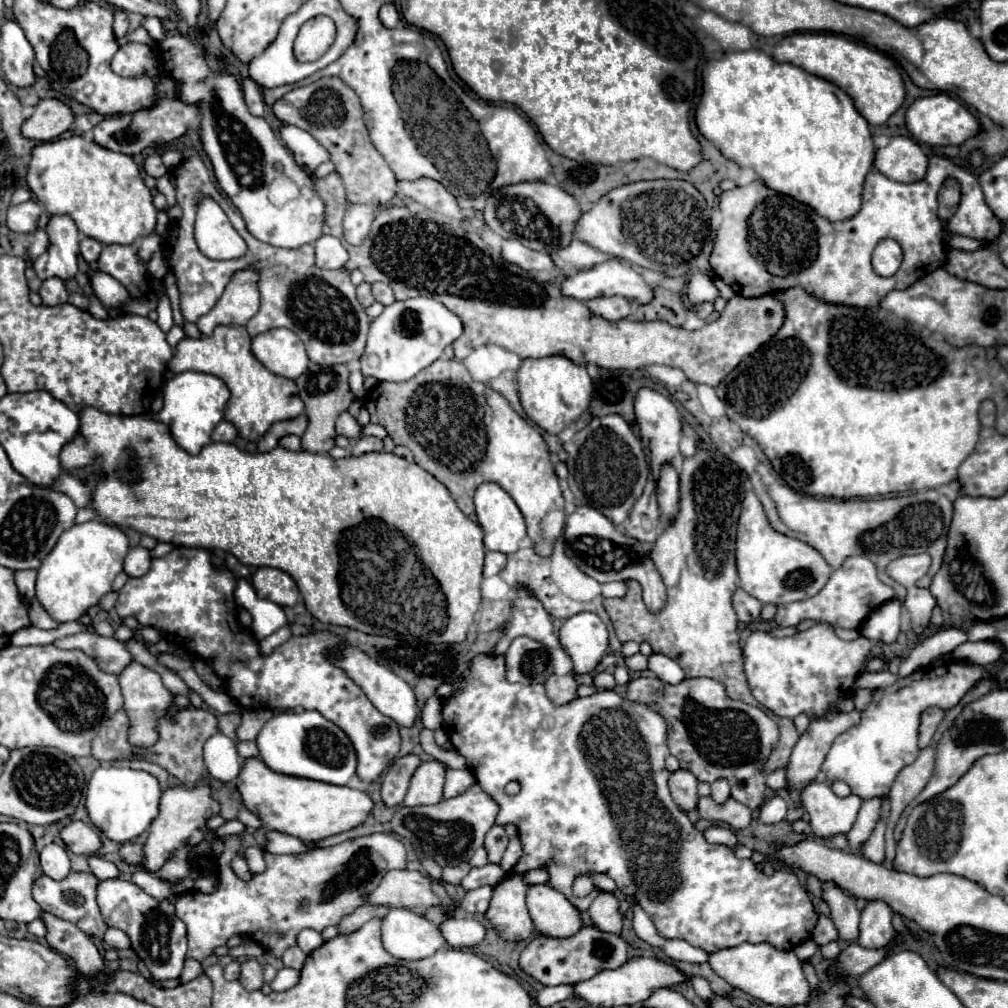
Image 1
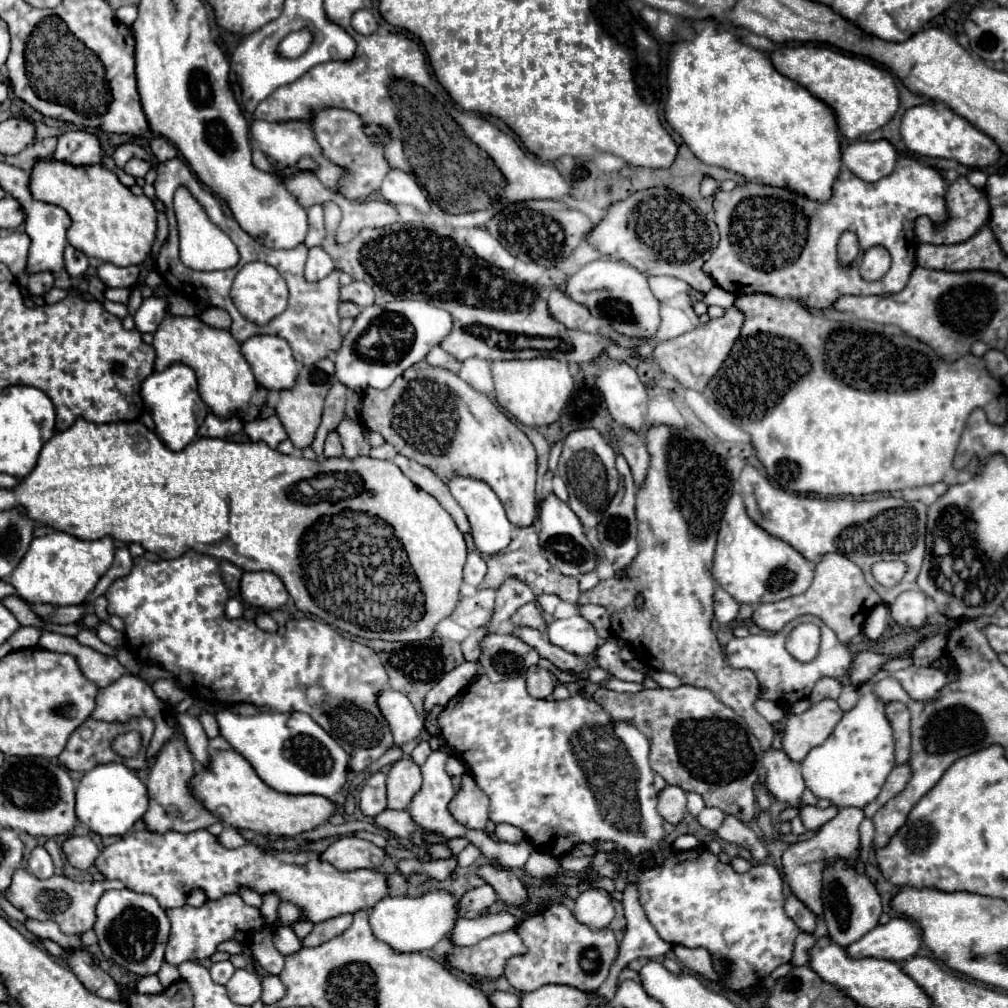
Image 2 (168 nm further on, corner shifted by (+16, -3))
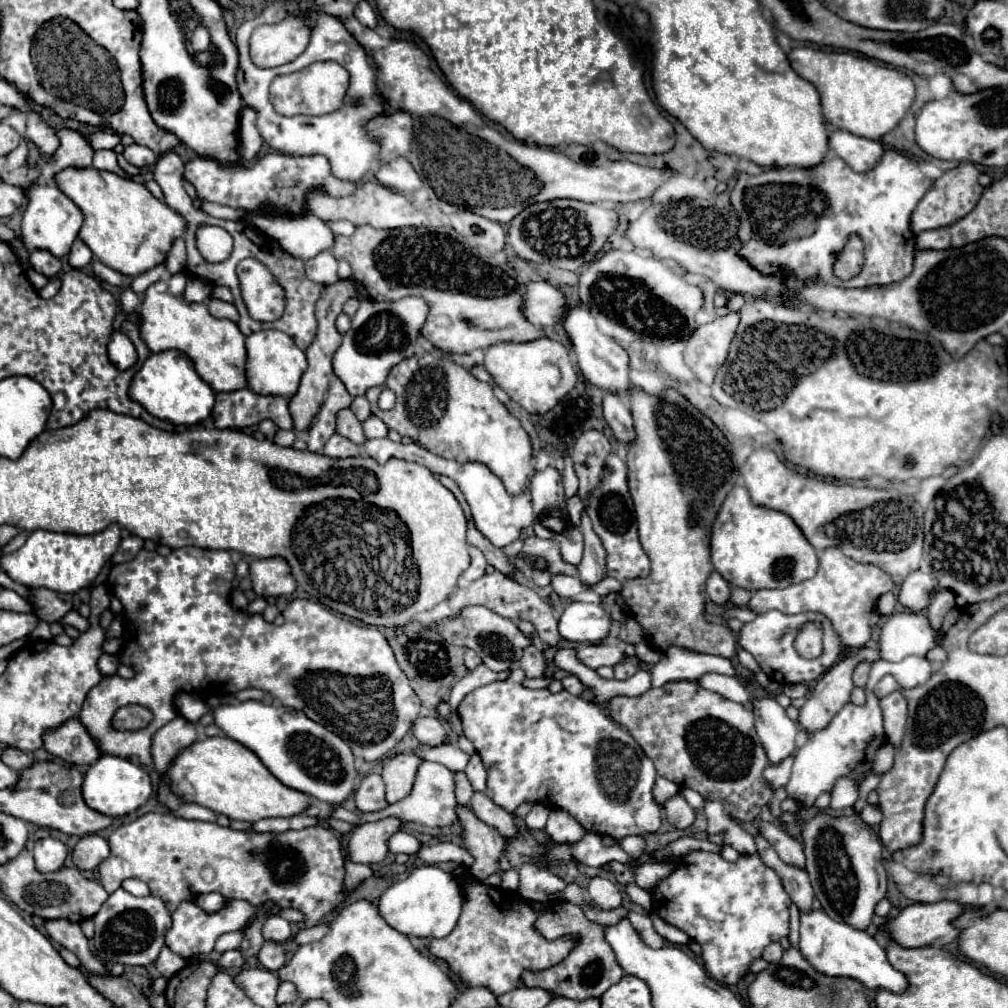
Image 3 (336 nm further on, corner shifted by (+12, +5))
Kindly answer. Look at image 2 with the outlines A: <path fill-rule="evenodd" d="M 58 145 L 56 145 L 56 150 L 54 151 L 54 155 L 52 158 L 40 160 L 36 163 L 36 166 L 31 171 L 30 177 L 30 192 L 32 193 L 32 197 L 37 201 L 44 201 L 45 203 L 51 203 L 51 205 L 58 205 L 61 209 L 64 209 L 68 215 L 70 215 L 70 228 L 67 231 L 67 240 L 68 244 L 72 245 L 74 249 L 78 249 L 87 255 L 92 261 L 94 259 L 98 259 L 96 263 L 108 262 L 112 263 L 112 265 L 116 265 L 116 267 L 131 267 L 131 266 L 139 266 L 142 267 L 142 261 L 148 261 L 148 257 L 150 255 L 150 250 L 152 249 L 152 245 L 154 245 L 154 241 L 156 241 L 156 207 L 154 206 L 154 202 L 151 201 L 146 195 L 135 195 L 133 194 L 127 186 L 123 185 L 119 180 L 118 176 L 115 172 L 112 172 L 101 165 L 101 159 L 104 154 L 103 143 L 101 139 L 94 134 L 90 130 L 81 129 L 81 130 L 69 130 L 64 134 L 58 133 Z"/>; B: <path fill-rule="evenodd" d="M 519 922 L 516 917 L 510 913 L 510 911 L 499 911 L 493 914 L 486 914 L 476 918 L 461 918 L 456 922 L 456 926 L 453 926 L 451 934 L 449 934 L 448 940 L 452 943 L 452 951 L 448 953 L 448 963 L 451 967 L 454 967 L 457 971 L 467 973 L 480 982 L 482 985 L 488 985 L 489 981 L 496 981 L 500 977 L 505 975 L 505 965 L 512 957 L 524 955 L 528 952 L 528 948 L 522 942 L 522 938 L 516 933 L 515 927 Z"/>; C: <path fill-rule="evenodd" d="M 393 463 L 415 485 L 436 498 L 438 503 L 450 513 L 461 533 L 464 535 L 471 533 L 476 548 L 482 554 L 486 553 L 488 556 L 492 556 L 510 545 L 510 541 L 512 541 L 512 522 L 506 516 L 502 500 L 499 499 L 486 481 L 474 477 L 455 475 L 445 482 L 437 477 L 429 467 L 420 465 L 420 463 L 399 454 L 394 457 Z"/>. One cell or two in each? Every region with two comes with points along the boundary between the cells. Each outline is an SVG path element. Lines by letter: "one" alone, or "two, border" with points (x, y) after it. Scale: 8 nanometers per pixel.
A: two, border (50, 158), (74, 166), (100, 164)
B: two, border (514, 929), (510, 928), (504, 932), (485, 936), (474, 944), (452, 944)
C: two, border (447, 482), (446, 486), (466, 516), (471, 532)

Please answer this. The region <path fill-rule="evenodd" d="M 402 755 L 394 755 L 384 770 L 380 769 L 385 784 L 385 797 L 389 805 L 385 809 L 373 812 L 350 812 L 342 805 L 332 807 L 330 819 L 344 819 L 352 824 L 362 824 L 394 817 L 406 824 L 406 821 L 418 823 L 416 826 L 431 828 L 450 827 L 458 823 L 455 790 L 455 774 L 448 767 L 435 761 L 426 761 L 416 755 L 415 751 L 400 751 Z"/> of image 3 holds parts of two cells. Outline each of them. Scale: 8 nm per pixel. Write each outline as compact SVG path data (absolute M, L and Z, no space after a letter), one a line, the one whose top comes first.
M400 751L402 755L394 755L386 765L384 770L380 769L385 784L386 802L397 803L405 799L412 791L416 772L423 761L415 751Z
M423 760L420 768L416 772L414 786L412 791L405 799L401 799L397 803L391 803L385 809L373 812L350 812L345 810L342 805L332 807L330 819L344 819L346 822L352 824L362 824L367 822L378 821L379 819L387 819L387 817L394 817L400 822L406 824L406 821L418 823L416 826L428 826L431 828L450 827L458 823L458 813L456 813L457 805L455 790L455 776L454 772L450 771L448 767L437 763L435 761Z

